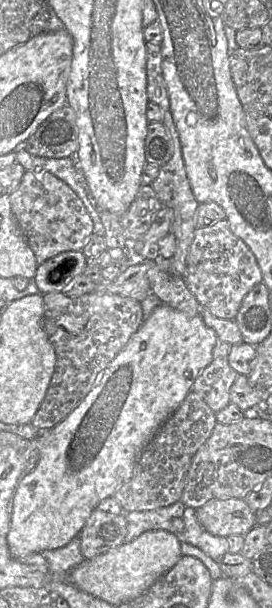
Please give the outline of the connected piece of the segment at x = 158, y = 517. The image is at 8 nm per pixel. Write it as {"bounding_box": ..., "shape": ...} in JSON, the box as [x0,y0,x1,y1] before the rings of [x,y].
{"bounding_box":[123,501,186,542],"shape":[[[178,501],[170,506],[153,510],[123,512],[127,520],[126,542],[132,542],[142,533],[151,530],[165,530],[178,535],[172,525],[172,519],[183,518],[185,508],[186,506]]]}

